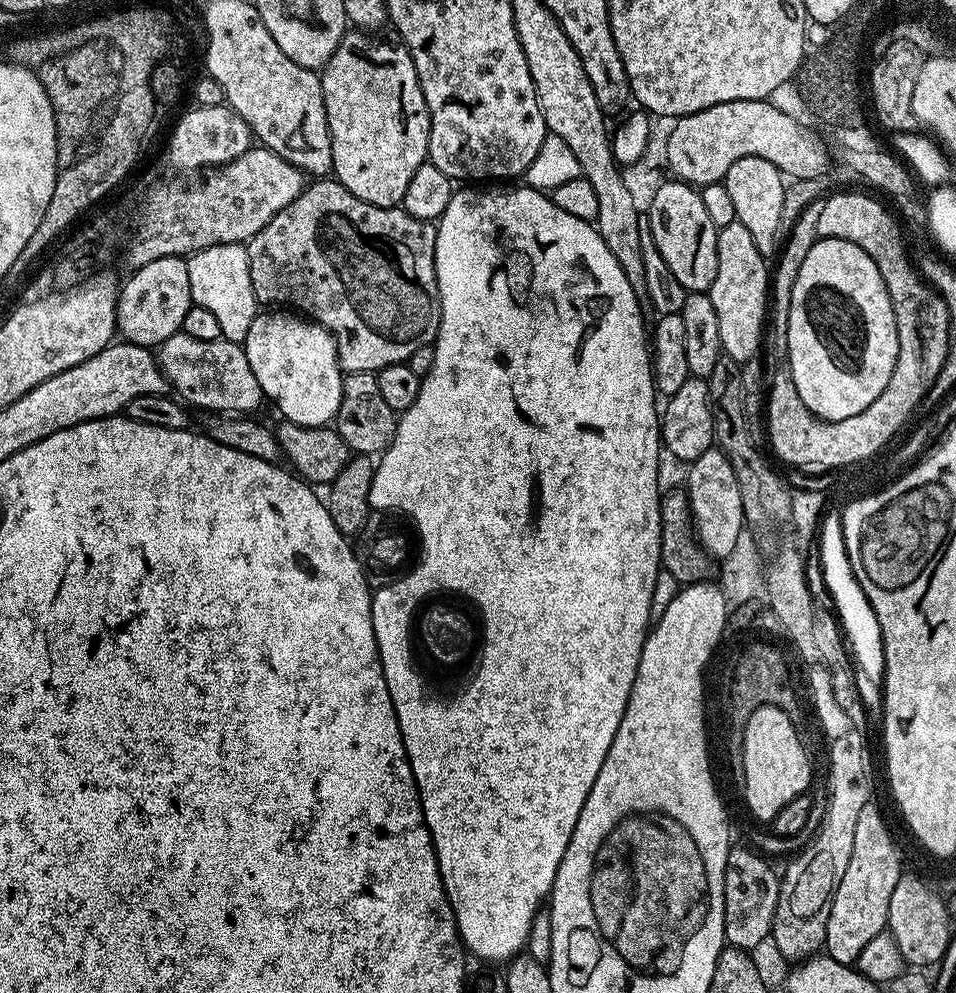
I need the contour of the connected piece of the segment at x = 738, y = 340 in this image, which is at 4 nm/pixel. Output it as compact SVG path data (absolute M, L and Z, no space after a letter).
M738 222L719 229L716 233L718 238L718 274L714 278L711 288L708 289L707 294L709 298L714 302L714 314L718 314L718 334L720 335L720 347L723 355L729 356L732 360L739 360L741 362L747 362L752 360L756 356L756 351L761 351L762 341L766 336L766 313L770 308L770 268L766 265L766 257L760 253L758 246L754 246L754 238L750 238L750 230L746 230L746 226L742 226Z

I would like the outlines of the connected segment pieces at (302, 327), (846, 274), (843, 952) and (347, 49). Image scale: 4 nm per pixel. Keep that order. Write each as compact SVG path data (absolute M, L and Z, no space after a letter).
M264 310L256 315L254 322L250 322L250 334L246 334L242 347L246 362L250 362L250 370L254 370L254 378L258 378L258 386L262 386L269 401L276 403L277 410L284 415L287 423L323 428L335 421L342 402L345 373L340 367L334 338L321 324L288 310Z
M838 238L817 239L816 244L810 246L810 254L806 254L806 258L802 261L802 270L798 270L798 278L794 278L794 290L790 294L788 361L794 378L794 386L798 386L798 398L802 398L802 402L806 402L806 406L813 414L822 420L845 420L856 416L862 410L866 410L866 406L870 406L870 402L874 402L874 398L878 398L882 394L882 390L886 390L886 386L894 374L894 362L897 358L898 330L892 309L892 292L885 281L882 269L874 266L871 258L861 248L854 246L854 242L846 242Z
M876 802L862 806L858 827L850 835L854 838L854 850L850 854L850 866L846 866L846 874L842 874L842 882L830 906L824 948L834 962L852 966L858 954L862 954L862 946L887 929L890 894L894 894L894 886L898 886L902 869L896 844L888 833L888 824Z
M359 30L345 32L342 42L338 42L338 50L334 50L319 78L332 139L332 172L335 179L346 186L350 194L374 206L394 208L403 201L406 186L410 186L410 178L414 178L414 170L428 160L430 114L408 47L396 38L380 38Z

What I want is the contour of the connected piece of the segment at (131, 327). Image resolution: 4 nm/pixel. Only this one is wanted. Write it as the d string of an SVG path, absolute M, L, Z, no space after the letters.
M183 256L158 258L131 275L125 284L123 281L116 298L116 330L129 344L155 349L183 329L186 310L193 305L188 262Z

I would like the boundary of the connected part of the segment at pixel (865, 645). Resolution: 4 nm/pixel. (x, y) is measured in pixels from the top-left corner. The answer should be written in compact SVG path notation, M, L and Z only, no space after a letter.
M839 515L832 516L823 521L818 532L820 540L820 568L824 571L824 584L832 595L832 604L840 615L840 624L848 635L848 644L852 647L852 656L856 659L856 668L860 673L856 676L856 688L860 691L860 700L868 707L868 716L872 720L879 721L884 711L882 699L882 681L884 679L884 647L880 637L878 618L862 590L862 586L856 581L856 575L852 573L852 567L846 554L844 545L844 526Z

